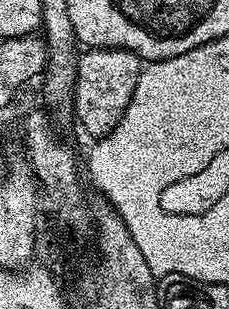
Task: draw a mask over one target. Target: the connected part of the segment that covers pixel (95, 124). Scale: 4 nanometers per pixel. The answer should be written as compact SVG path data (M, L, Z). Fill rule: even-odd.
M88 48L76 60L76 87L72 97L74 118L80 121L80 126L88 134L93 134L93 139L99 140L104 135L114 132L114 128L122 120L130 100L134 96L136 81L140 78L142 59L129 50L102 50Z

